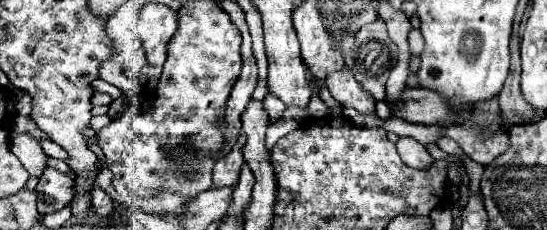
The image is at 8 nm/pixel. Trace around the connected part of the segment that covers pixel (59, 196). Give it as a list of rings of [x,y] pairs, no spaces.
[[[47,166],[35,188],[39,214],[51,214],[65,208],[71,202],[71,188],[73,188],[71,176]]]

